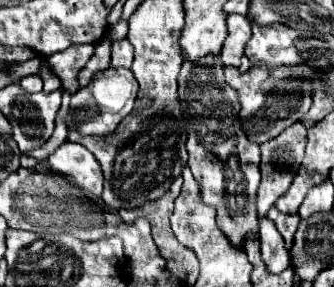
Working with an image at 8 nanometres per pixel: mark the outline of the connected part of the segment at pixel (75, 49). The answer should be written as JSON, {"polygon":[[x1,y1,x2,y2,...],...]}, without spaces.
{"polygon":[[72,45,72,47,48,57,50,69,62,79,64,89,68,89,70,93,78,91,76,77,80,73,80,69,86,65,86,61,92,57,92,53,94,53,94,45]]}

